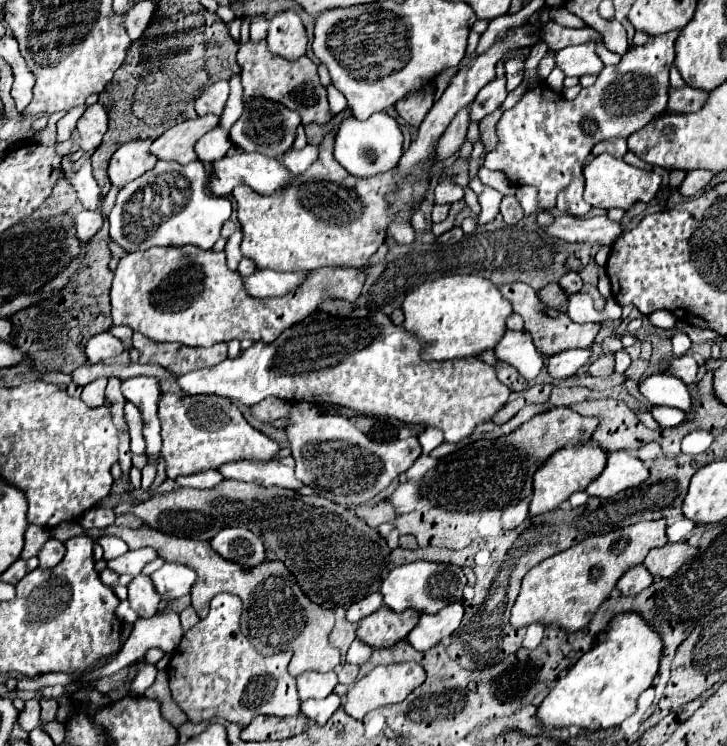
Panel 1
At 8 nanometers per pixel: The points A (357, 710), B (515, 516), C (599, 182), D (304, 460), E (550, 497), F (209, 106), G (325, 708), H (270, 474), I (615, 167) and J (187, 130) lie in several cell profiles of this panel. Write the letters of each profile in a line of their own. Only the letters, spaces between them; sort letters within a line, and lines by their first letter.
A
B
C I
D
E
F
G
H
J

